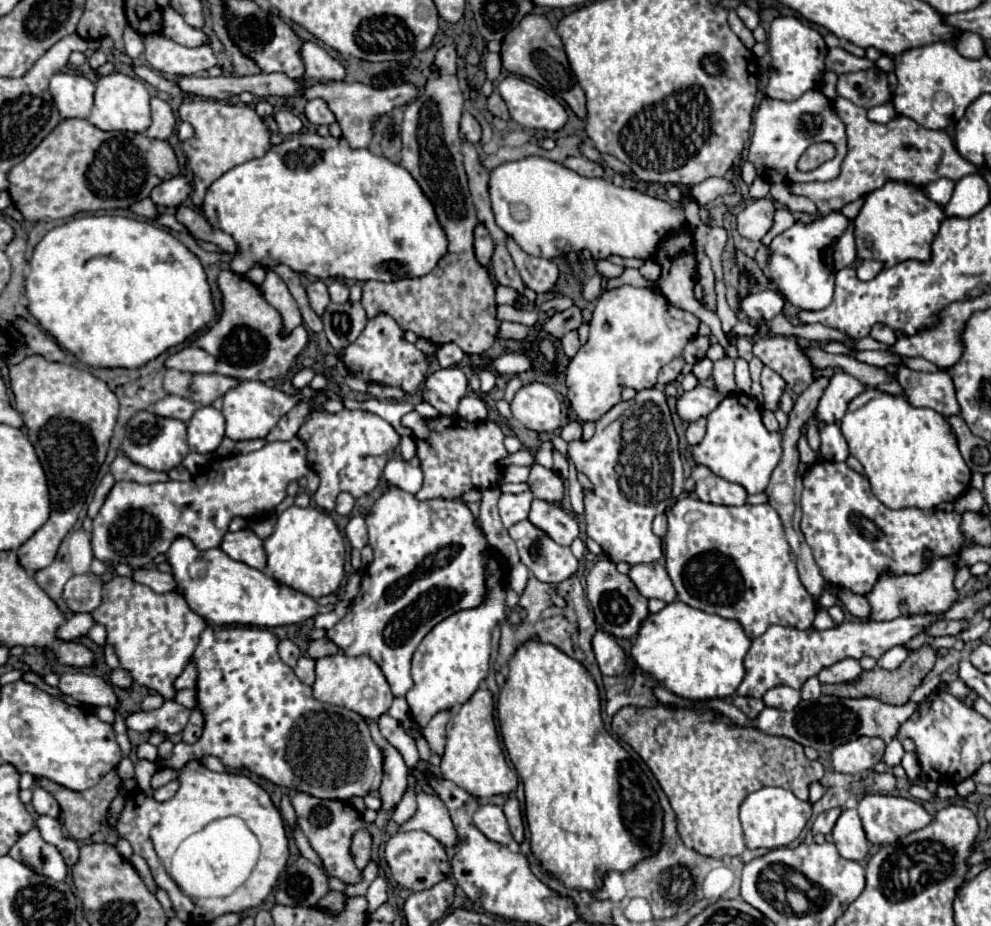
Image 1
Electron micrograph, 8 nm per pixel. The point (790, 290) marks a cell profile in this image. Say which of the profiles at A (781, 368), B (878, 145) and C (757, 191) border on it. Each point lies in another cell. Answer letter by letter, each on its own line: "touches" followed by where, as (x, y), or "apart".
A: apart
B: touches (816, 220)
C: apart

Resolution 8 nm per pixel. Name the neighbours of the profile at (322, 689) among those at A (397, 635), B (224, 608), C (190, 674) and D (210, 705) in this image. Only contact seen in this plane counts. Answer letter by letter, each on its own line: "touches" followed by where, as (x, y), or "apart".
A: touches (376, 663)
B: apart
C: apart
D: touches (336, 705)

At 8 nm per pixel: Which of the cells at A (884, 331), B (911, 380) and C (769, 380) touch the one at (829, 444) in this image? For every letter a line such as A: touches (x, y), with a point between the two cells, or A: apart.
A: apart
B: apart
C: apart

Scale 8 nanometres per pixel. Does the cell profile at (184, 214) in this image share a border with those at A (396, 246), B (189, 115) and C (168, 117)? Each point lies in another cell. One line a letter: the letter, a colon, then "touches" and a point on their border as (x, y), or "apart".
A: touches (222, 231)
B: touches (194, 206)
C: apart

